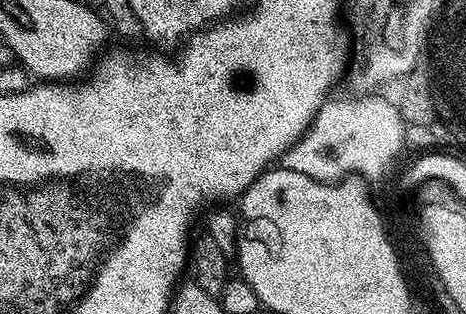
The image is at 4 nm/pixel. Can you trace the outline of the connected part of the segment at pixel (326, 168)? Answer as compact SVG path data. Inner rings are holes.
M355 96L340 102L328 100L315 111L311 126L284 152L281 166L284 170L301 172L318 182L342 182L348 176L360 179L384 177L384 167L391 162L399 146L399 135L404 121L398 105L379 96Z

